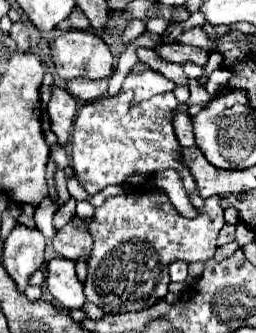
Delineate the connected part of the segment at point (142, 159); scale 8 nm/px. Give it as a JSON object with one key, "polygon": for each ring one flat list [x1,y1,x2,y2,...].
{"polygon":[[120,92,118,96,106,96,102,100,84,104,78,112,78,118,74,120,74,132,72,132,72,168,76,172,76,180,80,182,80,186,90,194,98,194,100,190,104,190,110,184,124,184,128,182,128,178,132,174,144,174,144,176,152,176,160,170,176,170,182,176,182,184,188,192,188,196,192,198,192,194,196,192,196,180,192,180,192,172,188,172,188,166,184,166,184,160,180,160,180,142,174,134,174,126,172,126,172,118,176,116,178,110,178,100,172,92,166,94,158,94,146,102,140,104,132,104,132,92]]}

